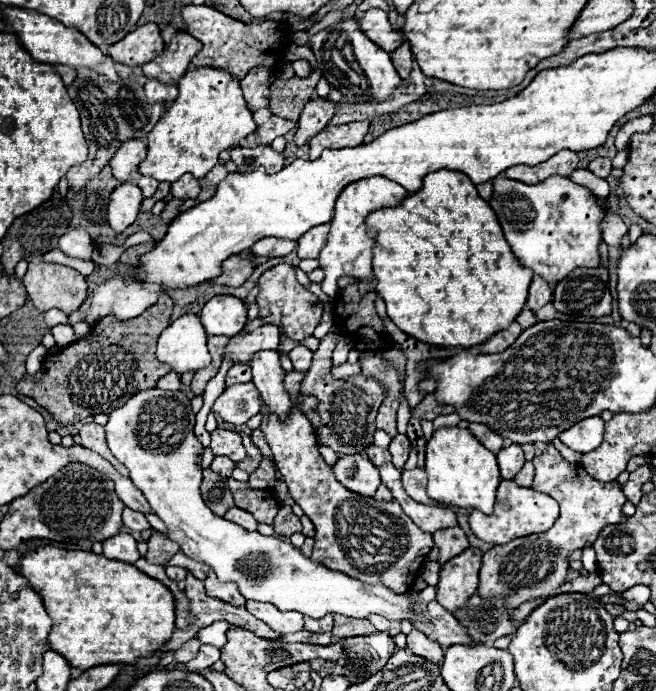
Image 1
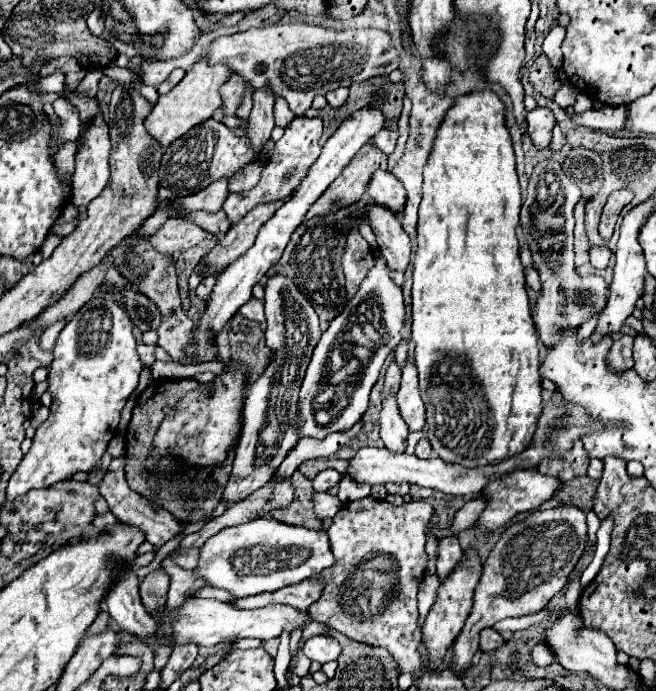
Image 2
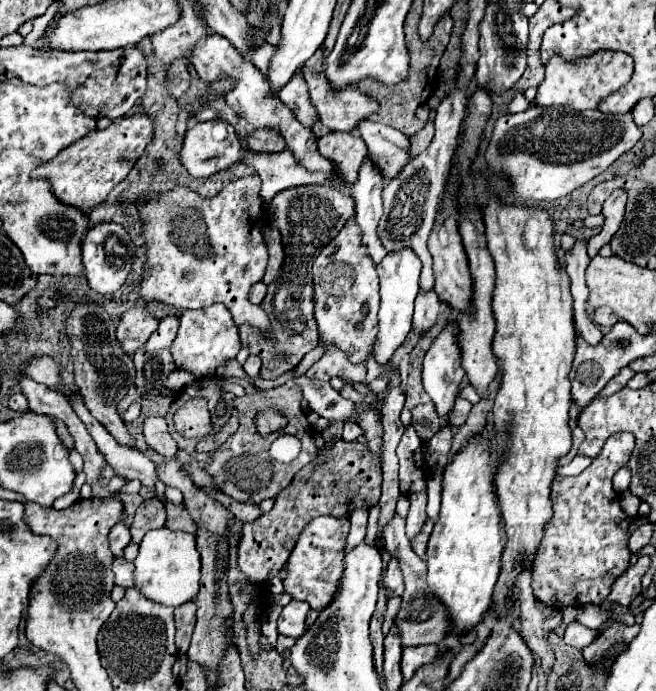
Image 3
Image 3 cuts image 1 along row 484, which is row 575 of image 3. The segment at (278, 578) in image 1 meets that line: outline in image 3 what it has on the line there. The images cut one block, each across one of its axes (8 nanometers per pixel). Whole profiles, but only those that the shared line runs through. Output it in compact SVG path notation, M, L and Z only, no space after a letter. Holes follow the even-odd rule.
M160 528L152 530L140 542L140 554L134 560L136 588L150 600L164 606L180 606L198 594L200 586L200 554L196 550L194 534Z

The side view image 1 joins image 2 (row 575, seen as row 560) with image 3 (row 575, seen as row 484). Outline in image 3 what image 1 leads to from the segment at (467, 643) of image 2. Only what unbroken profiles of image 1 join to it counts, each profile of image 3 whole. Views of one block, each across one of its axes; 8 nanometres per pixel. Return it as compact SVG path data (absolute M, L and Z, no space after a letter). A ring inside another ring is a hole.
M616 432L582 474L554 478L550 494L554 516L544 528L532 570L532 590L548 608L564 610L568 606L602 604L614 580L630 566L628 528L634 520L620 508L620 496L612 488L612 476L626 466L632 450L632 434Z

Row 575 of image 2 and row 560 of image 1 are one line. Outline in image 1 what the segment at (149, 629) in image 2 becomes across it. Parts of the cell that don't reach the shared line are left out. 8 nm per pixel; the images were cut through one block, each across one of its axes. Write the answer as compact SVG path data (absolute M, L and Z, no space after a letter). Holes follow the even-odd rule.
M118 532L118 534L110 536L110 538L106 538L102 544L104 544L102 554L106 558L110 558L110 560L122 560L122 562L134 564L140 558L138 548L136 548L138 542L126 532Z

